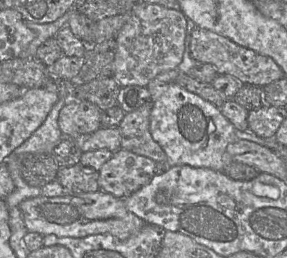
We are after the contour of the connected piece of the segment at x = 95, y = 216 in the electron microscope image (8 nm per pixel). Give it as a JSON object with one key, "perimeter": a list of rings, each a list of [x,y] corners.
{"perimeter":[[[107,192],[69,193],[61,197],[38,196],[22,201],[20,210],[28,231],[42,235],[81,238],[95,234],[110,234],[115,238],[127,239],[139,230],[146,222],[128,211],[123,199]]]}

